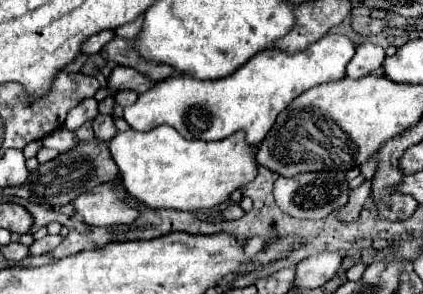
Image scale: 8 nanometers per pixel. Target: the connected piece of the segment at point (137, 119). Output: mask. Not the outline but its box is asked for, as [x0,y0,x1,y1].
[123,34,355,144]

